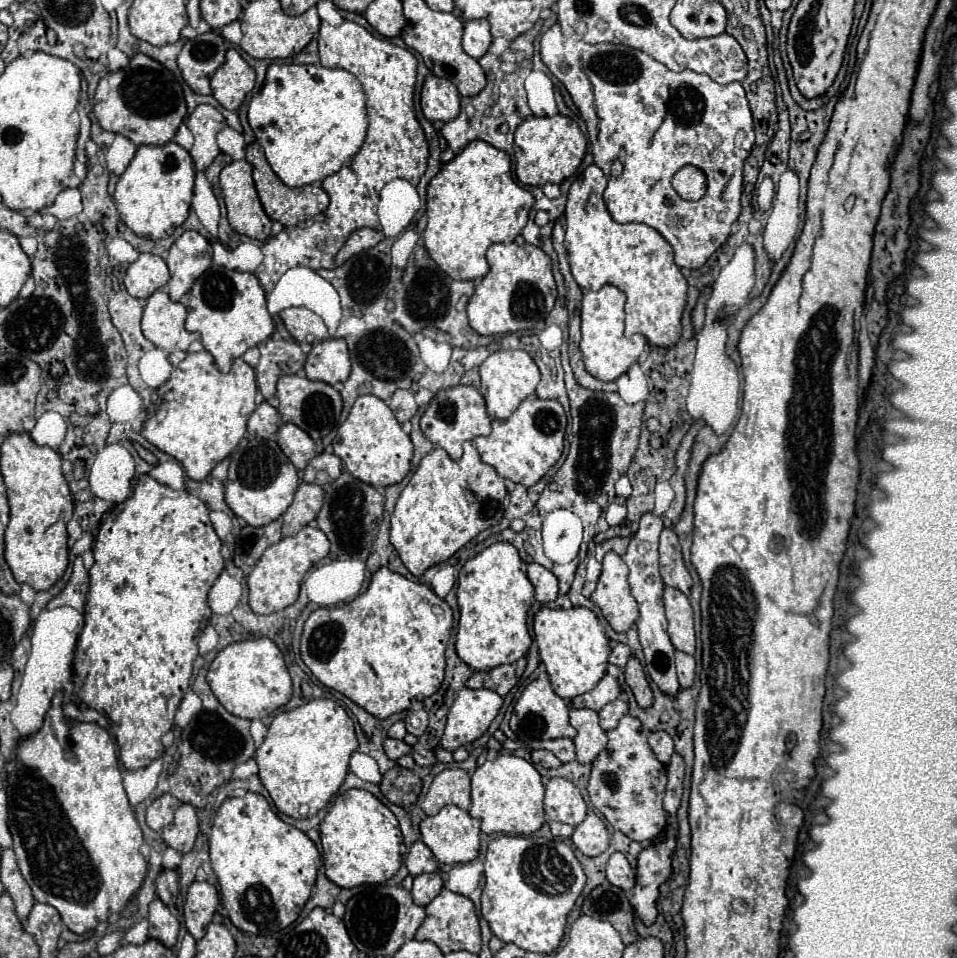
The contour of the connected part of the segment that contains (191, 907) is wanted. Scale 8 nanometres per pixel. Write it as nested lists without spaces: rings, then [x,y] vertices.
[[[194,882],[188,888],[184,902],[184,922],[194,940],[200,940],[206,934],[206,926],[210,924],[218,906],[218,892],[208,882]]]

